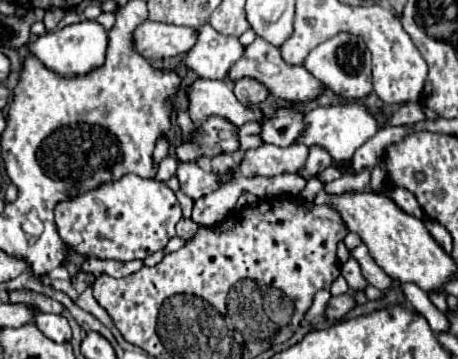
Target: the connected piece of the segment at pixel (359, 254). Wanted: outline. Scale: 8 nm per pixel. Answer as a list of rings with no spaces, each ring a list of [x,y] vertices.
[[[357,246],[353,252],[351,252],[351,256],[359,262],[359,266],[361,266],[361,272],[363,272],[363,278],[371,284],[371,286],[375,286],[375,288],[379,288],[379,290],[387,290],[387,288],[391,288],[391,284],[393,284],[393,280],[375,264],[375,260],[371,258],[371,254],[369,254],[369,250],[367,250],[367,246]]]

